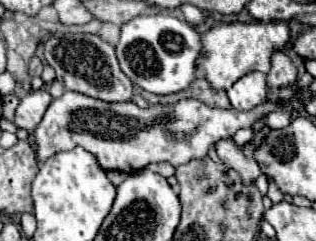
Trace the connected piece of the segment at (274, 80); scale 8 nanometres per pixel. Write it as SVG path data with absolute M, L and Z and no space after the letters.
M276 51L272 57L272 69L268 73L268 87L288 87L296 81L296 65L282 51Z

